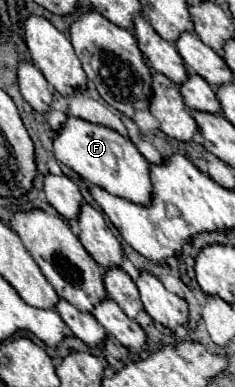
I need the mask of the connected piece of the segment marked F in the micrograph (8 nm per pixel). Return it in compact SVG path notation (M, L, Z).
M68 117L68 121L56 133L54 157L76 171L82 179L88 179L112 195L128 199L136 205L150 205L152 201L154 191L150 181L150 163L140 155L132 141L124 139L120 133L108 127Z

